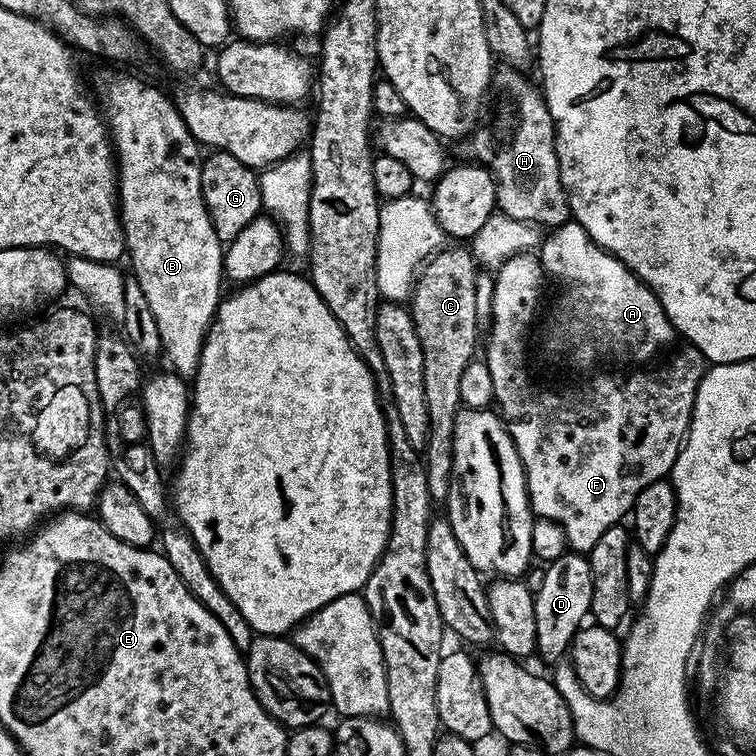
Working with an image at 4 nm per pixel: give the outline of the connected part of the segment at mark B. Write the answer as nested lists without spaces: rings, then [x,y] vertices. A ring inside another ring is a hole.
[[[104,68],[96,76],[96,92],[100,95],[98,107],[107,123],[114,149],[120,224],[124,227],[127,259],[132,259],[131,271],[138,286],[146,293],[154,322],[158,322],[163,359],[172,363],[169,365],[176,375],[195,377],[204,337],[208,335],[208,327],[212,325],[222,299],[220,280],[225,279],[224,248],[218,234],[214,234],[200,189],[201,145],[188,133],[173,97],[159,92],[154,85],[143,84],[136,76]]]

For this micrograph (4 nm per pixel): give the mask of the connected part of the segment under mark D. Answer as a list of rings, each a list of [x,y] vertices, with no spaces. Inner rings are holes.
[[[565,552],[545,569],[540,586],[534,592],[535,655],[541,656],[546,665],[552,666],[556,660],[568,656],[568,647],[572,645],[574,634],[589,619],[592,611],[590,600],[593,598],[593,578],[588,559],[581,553]]]

